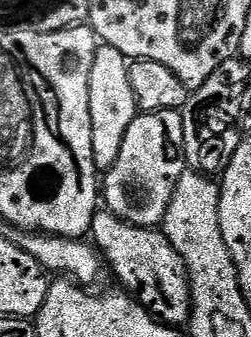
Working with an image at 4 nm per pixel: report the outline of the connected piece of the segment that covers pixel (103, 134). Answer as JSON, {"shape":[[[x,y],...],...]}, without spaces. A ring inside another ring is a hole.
{"shape":[[[99,46],[96,61],[92,61],[92,77],[88,77],[88,109],[92,113],[92,153],[99,172],[105,173],[116,161],[128,125],[140,114],[136,93],[132,93],[130,63],[120,49]]]}

